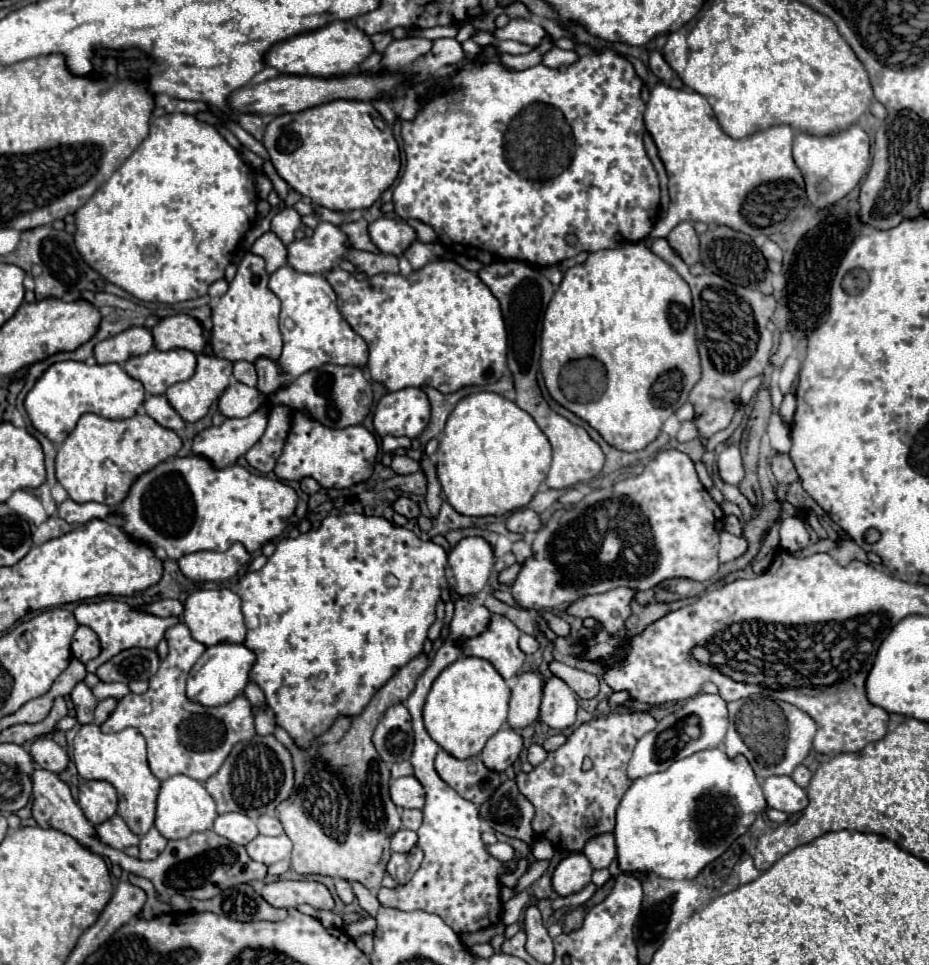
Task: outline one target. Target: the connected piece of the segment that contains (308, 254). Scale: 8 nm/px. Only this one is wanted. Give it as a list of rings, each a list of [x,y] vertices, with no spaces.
[[[320,221],[312,237],[286,245],[288,265],[300,273],[326,273],[348,253],[346,235],[332,223]]]

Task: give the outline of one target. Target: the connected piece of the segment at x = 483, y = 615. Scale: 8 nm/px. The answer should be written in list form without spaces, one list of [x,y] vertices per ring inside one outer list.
[[[458,599],[454,617],[450,621],[450,633],[442,647],[436,651],[428,669],[418,677],[416,689],[404,701],[406,709],[412,715],[412,729],[414,729],[414,751],[412,751],[412,765],[414,775],[422,783],[426,791],[424,803],[424,821],[418,833],[418,847],[424,851],[424,861],[414,877],[396,889],[378,889],[378,899],[384,907],[396,907],[400,911],[416,911],[422,909],[426,913],[434,913],[444,919],[446,925],[454,927],[456,933],[478,931],[484,927],[494,925],[502,917],[502,901],[500,901],[500,873],[508,871],[498,859],[494,859],[480,839],[480,825],[482,819],[478,815],[478,805],[462,799],[452,787],[448,787],[434,769],[434,757],[440,751],[440,745],[428,735],[422,723],[422,707],[430,685],[438,677],[442,669],[462,657],[460,641],[464,637],[476,637],[488,629],[491,613],[484,605],[472,605],[470,601]]]

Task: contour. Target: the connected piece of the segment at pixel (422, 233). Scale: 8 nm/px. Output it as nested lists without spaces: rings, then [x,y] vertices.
[[[408,219],[406,223],[408,223],[410,227],[414,227],[416,237],[418,237],[422,243],[434,243],[434,231],[432,231],[428,225],[424,225],[424,223],[416,221],[416,219]]]

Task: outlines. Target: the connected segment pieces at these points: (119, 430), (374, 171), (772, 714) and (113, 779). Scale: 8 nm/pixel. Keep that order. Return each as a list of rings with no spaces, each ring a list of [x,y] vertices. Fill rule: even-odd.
[[[86,413],[58,449],[56,479],[76,503],[96,501],[108,507],[118,505],[128,495],[128,489],[138,475],[170,459],[180,447],[182,441],[176,431],[162,427],[146,413],[136,413],[134,417],[120,421]]]
[[[336,99],[298,113],[274,117],[264,131],[262,143],[270,153],[270,161],[276,173],[300,195],[306,195],[316,205],[332,211],[366,209],[380,199],[380,195],[394,183],[400,171],[400,151],[392,129],[378,129],[374,125],[374,117],[380,119],[380,113],[372,107],[370,101]]]
[[[748,697],[728,703],[728,711],[730,727],[724,739],[724,751],[728,757],[742,753],[760,779],[770,775],[790,775],[812,747],[816,723],[808,713],[790,703],[774,701],[770,697]]]
[[[86,723],[80,727],[74,739],[74,763],[80,777],[102,779],[116,787],[118,815],[126,821],[130,831],[138,837],[146,835],[154,825],[156,799],[160,791],[160,781],[152,775],[146,761],[146,741],[140,731],[128,727],[118,733],[102,733],[96,723]]]

